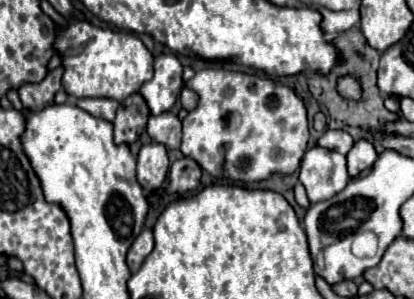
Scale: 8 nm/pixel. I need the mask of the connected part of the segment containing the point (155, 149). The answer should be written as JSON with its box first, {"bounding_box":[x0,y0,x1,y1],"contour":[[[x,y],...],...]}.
{"bounding_box":[136,142,168,192],"contour":[[[152,142],[152,144],[144,144],[138,152],[138,166],[136,166],[136,176],[140,186],[146,192],[154,192],[158,190],[168,174],[168,154],[166,154],[166,146]]]}

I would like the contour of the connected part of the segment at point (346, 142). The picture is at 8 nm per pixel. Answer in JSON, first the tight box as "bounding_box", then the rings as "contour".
{"bounding_box":[318,130,354,154],"contour":[[[326,130],[318,140],[318,146],[336,150],[340,154],[348,154],[348,150],[354,146],[354,140],[346,130]]]}

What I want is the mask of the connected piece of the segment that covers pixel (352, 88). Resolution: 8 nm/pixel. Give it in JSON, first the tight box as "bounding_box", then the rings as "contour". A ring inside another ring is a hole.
{"bounding_box":[338,76,360,98],"contour":[[[346,76],[338,82],[338,92],[344,96],[344,98],[360,98],[360,84],[352,78],[352,76]]]}

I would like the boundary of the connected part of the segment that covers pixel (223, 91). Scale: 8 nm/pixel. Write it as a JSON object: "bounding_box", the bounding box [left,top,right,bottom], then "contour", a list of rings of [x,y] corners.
{"bounding_box":[180,68,310,182],"contour":[[[204,68],[186,82],[190,90],[198,94],[198,104],[182,120],[182,146],[180,152],[186,158],[196,160],[214,178],[228,178],[236,182],[262,182],[270,176],[294,174],[306,152],[310,137],[307,110],[304,102],[284,84],[258,74],[228,72],[216,68]]]}

